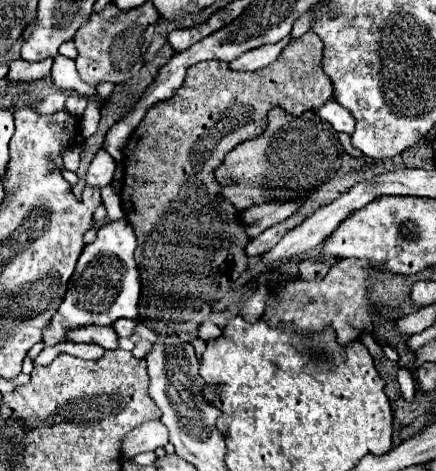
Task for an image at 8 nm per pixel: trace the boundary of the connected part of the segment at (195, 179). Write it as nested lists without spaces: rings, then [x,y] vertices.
[[[308,31],[306,35],[302,35],[298,39],[292,39],[284,47],[282,55],[274,63],[270,63],[270,65],[266,65],[266,67],[262,67],[258,71],[246,71],[246,73],[244,71],[232,71],[226,61],[218,61],[218,59],[200,61],[200,63],[188,67],[184,83],[176,91],[176,95],[170,97],[170,99],[166,99],[166,101],[160,101],[160,103],[152,105],[146,111],[144,119],[140,121],[140,125],[132,131],[130,141],[124,147],[124,161],[122,161],[124,163],[124,181],[122,181],[122,189],[120,189],[120,199],[122,199],[126,221],[134,229],[134,235],[136,235],[136,241],[138,241],[138,247],[134,251],[134,259],[136,259],[136,265],[140,269],[140,285],[142,285],[140,307],[138,307],[138,313],[140,313],[138,319],[142,323],[146,323],[146,321],[160,321],[160,323],[196,323],[196,325],[200,325],[200,323],[204,323],[208,319],[208,315],[212,313],[212,307],[216,305],[216,301],[220,301],[230,291],[230,287],[234,285],[234,281],[246,271],[246,267],[248,267],[246,245],[250,243],[250,237],[246,235],[244,225],[240,225],[242,223],[242,211],[236,209],[230,201],[226,201],[226,199],[220,197],[220,185],[214,179],[214,169],[218,165],[222,165],[226,153],[232,151],[236,145],[240,145],[242,141],[256,139],[258,135],[262,135],[262,131],[266,129],[266,119],[268,119],[268,111],[270,109],[274,109],[278,105],[286,107],[288,103],[296,103],[294,97],[305,97],[298,101],[297,110],[295,106],[291,112],[294,116],[300,116],[304,111],[318,109],[322,103],[326,103],[332,97],[332,83],[330,83],[328,75],[322,71],[322,49],[324,49],[322,39],[316,33]]]

